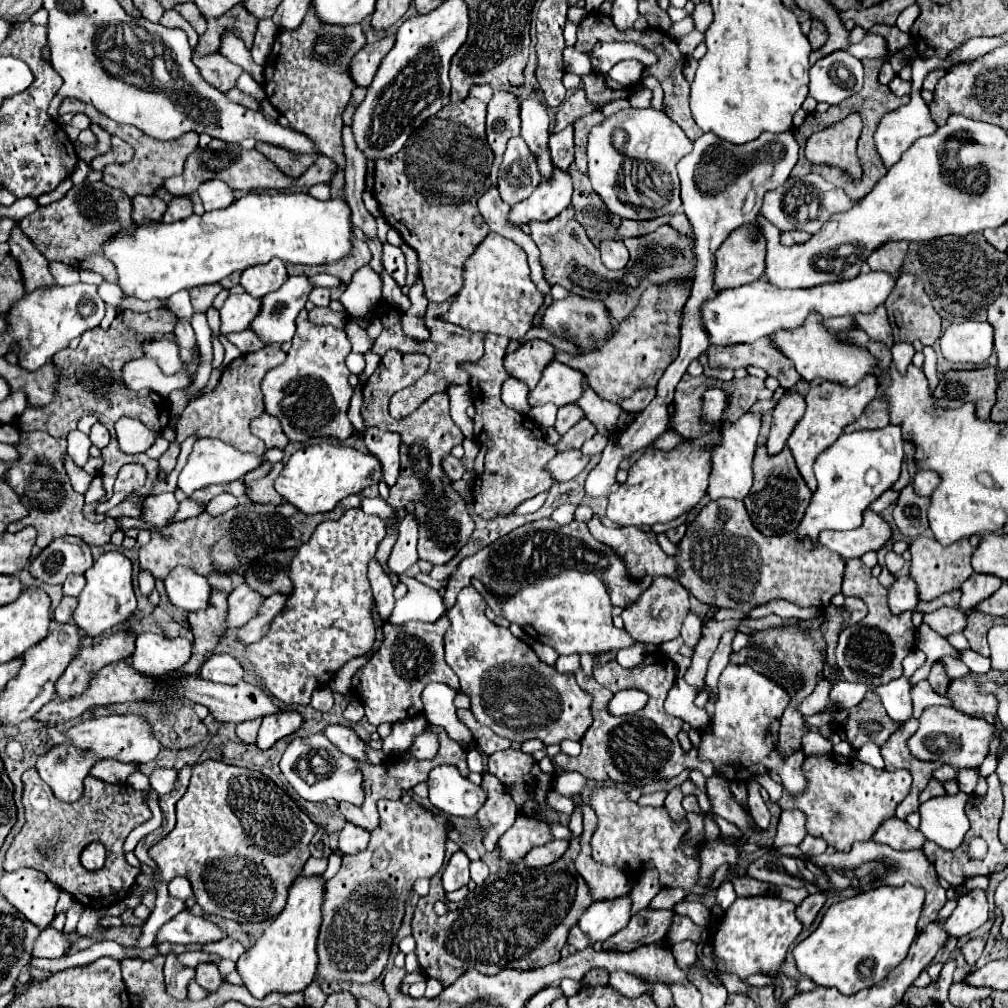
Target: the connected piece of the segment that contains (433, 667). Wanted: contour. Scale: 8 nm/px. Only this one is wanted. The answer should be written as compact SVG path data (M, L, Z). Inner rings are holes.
M442 615L436 629L430 623L408 621L406 631L384 631L384 641L374 657L352 677L354 695L366 709L366 719L372 725L396 723L422 713L422 691L428 683L440 681L458 689L456 673L444 661L444 633L450 629L450 619Z

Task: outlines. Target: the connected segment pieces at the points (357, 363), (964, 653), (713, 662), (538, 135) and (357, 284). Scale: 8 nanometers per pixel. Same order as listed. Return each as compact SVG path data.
M351 352L346 358L346 365L352 374L359 377L365 368L364 354Z
M962 649L962 651L956 651L956 653L958 653L958 657L968 665L968 669L974 671L974 673L986 673L986 671L990 669L990 659L978 655L978 653L972 651L972 649Z
M726 631L720 639L720 645L716 649L716 653L712 655L710 659L710 665L708 665L708 675L706 675L706 683L716 691L716 683L718 683L718 677L720 673L724 671L724 667L728 665L728 657L732 653L732 639L734 639L736 631Z
M532 91L530 97L522 101L520 117L522 117L522 133L520 135L524 137L528 147L538 157L540 173L544 175L544 179L548 179L548 175L552 175L552 167L554 167L550 153L548 153L550 117L546 111L546 105L540 103L540 99L538 99L538 91Z
M370 265L360 267L354 273L352 281L346 285L346 291L340 297L342 305L350 313L350 319L360 327L366 327L370 323L372 313L380 299L382 299L382 281Z

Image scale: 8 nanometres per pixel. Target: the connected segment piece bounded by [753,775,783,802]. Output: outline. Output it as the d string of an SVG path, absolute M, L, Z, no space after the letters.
M756 775L756 777L753 777L753 780L758 781L767 790L771 801L777 802L781 798L782 785L774 782L769 775Z

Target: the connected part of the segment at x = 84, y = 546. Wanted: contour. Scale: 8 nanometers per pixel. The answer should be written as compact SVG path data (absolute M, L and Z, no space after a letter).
M80 537L54 539L30 565L30 573L44 583L64 583L70 573L84 575L92 567L90 545Z

